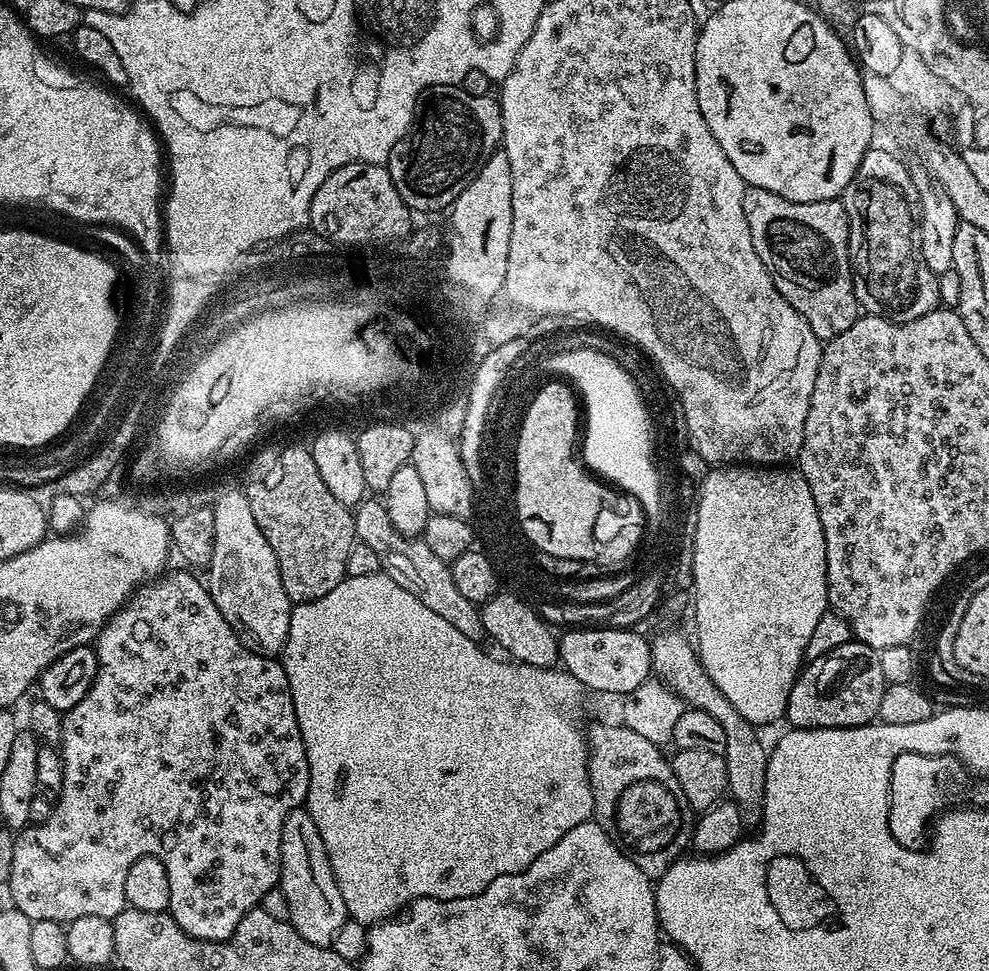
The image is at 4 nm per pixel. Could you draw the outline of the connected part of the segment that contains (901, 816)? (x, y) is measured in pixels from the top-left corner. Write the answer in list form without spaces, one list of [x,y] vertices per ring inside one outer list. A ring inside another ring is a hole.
[[[902,754],[894,762],[890,774],[890,790],[888,791],[888,825],[894,842],[903,848],[923,849],[926,837],[930,832],[930,825],[936,817],[945,810],[951,809],[957,803],[959,796],[968,792],[970,773],[955,756],[935,756],[934,754]]]

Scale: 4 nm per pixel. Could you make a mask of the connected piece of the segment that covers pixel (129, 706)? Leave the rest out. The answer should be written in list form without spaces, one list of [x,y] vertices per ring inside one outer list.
[[[165,571],[155,582],[149,582],[144,587],[139,588],[132,595],[124,607],[120,608],[108,619],[99,636],[94,641],[96,650],[96,660],[99,662],[96,677],[92,683],[92,689],[86,694],[86,698],[82,698],[82,702],[78,702],[78,706],[74,706],[69,712],[63,713],[63,724],[61,726],[61,740],[58,745],[60,757],[64,760],[64,782],[62,784],[62,794],[60,799],[55,801],[52,813],[50,814],[50,822],[42,822],[41,824],[33,824],[21,831],[16,836],[16,845],[14,846],[14,867],[10,870],[10,878],[6,885],[6,891],[12,895],[11,903],[22,914],[26,914],[33,920],[53,920],[62,925],[67,925],[70,920],[78,918],[86,918],[93,916],[94,918],[106,918],[112,921],[115,916],[123,912],[126,905],[124,903],[124,891],[126,890],[126,870],[130,870],[130,866],[134,866],[134,862],[138,862],[138,858],[146,858],[153,856],[158,858],[158,862],[162,862],[162,866],[166,866],[166,878],[170,878],[170,902],[168,903],[168,912],[178,922],[178,926],[188,936],[193,936],[196,940],[209,940],[210,942],[218,942],[219,940],[228,940],[234,934],[234,930],[238,930],[238,922],[242,922],[244,915],[251,908],[259,908],[260,900],[271,888],[277,887],[280,883],[280,843],[282,842],[282,828],[286,820],[286,816],[301,807],[308,798],[308,783],[310,782],[310,774],[308,773],[308,759],[306,758],[306,750],[302,742],[302,734],[298,730],[298,718],[294,714],[294,702],[292,701],[292,691],[290,690],[290,682],[288,675],[284,669],[283,663],[279,659],[270,656],[260,656],[256,652],[252,652],[238,638],[238,634],[230,626],[230,622],[226,622],[226,618],[222,618],[222,610],[218,610],[218,606],[214,606],[214,598],[210,598],[205,581],[200,580],[199,575],[193,574],[191,571],[184,572]]]

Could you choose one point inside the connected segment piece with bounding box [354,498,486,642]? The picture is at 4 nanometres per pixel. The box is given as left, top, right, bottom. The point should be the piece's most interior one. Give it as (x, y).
(408, 560)

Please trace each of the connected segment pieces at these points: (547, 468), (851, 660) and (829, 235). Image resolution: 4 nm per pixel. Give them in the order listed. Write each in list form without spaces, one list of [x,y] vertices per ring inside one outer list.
[[[543,388],[535,389],[536,399],[529,413],[525,424],[523,439],[520,440],[520,515],[523,516],[524,524],[528,530],[528,535],[536,540],[537,544],[543,545],[543,549],[551,558],[557,560],[578,560],[578,562],[588,562],[588,552],[592,552],[592,516],[596,516],[596,504],[600,504],[600,483],[595,475],[586,467],[585,464],[576,464],[576,456],[572,452],[572,428],[576,428],[576,420],[580,412],[572,412],[572,396],[564,392],[564,388]]]
[[[853,638],[803,665],[788,695],[786,720],[792,728],[857,728],[871,724],[878,717],[885,687],[879,651]]]
[[[745,187],[742,194],[742,214],[746,214],[746,223],[750,226],[750,238],[754,238],[754,250],[758,250],[758,258],[762,258],[766,270],[772,275],[772,281],[778,290],[778,294],[782,294],[782,298],[786,298],[786,302],[790,302],[790,306],[794,306],[794,310],[798,310],[798,314],[802,314],[802,318],[806,318],[806,322],[810,322],[810,330],[814,330],[816,337],[822,342],[827,342],[838,338],[838,334],[850,330],[850,326],[854,326],[854,322],[861,315],[862,309],[856,301],[854,286],[852,285],[852,263],[848,257],[848,219],[846,218],[843,199],[792,204],[778,194],[770,194],[761,188]]]

